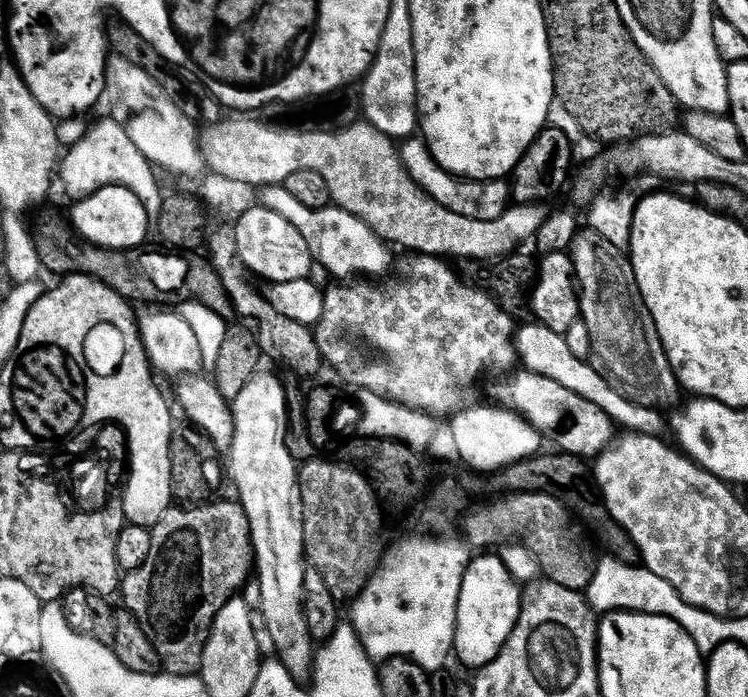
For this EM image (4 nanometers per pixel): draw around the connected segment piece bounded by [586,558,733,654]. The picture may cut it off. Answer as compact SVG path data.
M615 558L601 559L596 565L596 573L586 590L588 605L597 614L610 612L641 612L642 614L654 614L678 622L694 638L694 646L698 646L701 654L710 654L718 650L720 644L727 644L732 639L732 620L722 616L715 616L709 612L703 612L700 608L694 608L687 604L666 582L666 578L658 578L648 568L634 564L626 564L623 560Z

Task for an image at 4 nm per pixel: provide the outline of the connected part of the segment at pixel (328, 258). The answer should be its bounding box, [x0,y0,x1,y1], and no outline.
[259,186,389,278]

